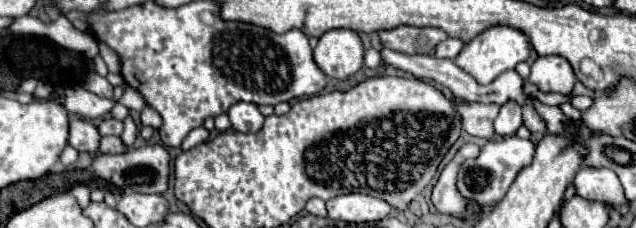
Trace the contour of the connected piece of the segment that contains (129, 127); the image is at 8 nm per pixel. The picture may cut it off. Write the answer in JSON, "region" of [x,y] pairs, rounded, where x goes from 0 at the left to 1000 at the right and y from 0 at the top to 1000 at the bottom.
{"region":[[[201,513],[201,522],[195,531],[195,583],[189,592],[189,610],[192,610],[192,627],[195,627],[198,645],[208,645],[211,618],[214,618],[214,592],[217,592],[217,566],[214,566],[208,513]]]}

